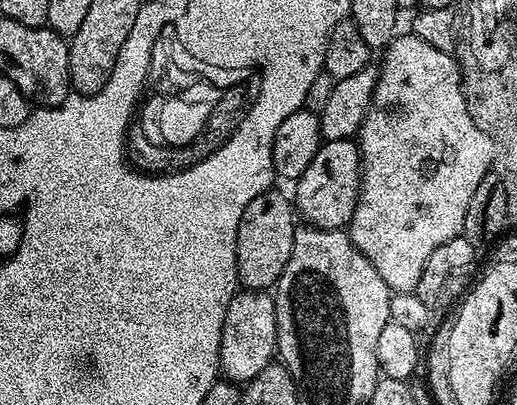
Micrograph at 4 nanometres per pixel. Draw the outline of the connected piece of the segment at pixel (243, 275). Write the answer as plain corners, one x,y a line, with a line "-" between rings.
276,191
258,194
258,198
254,198
246,210
242,210
242,222
238,222
236,279
248,290
271,289
280,279
282,270
286,270
286,262
290,262
292,257
298,216
293,201

